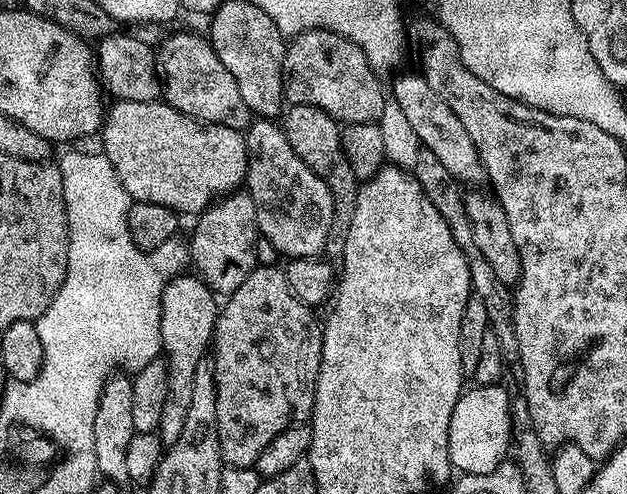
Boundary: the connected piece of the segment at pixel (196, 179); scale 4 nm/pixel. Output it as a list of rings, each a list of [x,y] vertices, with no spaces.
[[[162,99],[149,102],[115,100],[103,117],[101,151],[109,158],[121,186],[125,186],[132,201],[144,200],[169,206],[174,212],[198,214],[218,197],[236,191],[247,178],[247,141],[244,133],[229,126],[205,124],[192,116],[181,114],[172,104]]]

